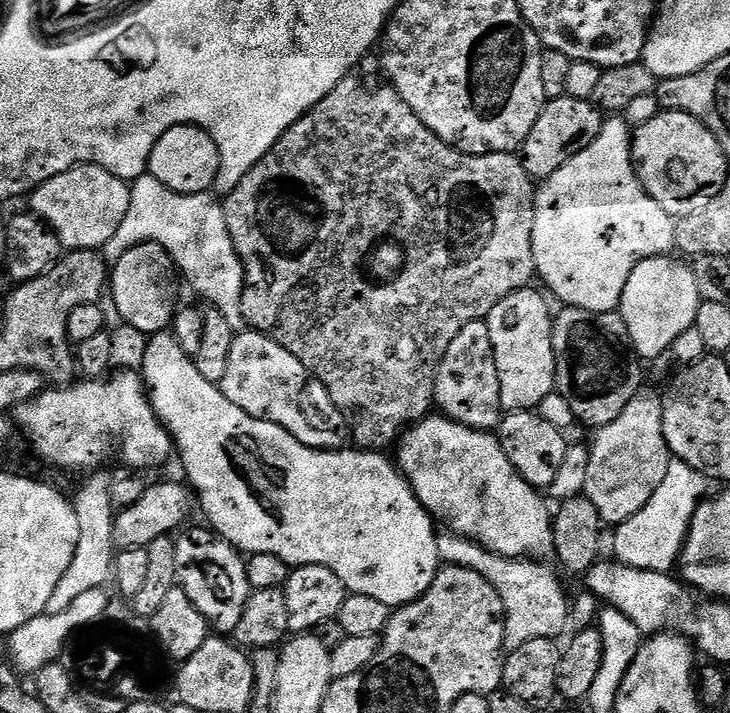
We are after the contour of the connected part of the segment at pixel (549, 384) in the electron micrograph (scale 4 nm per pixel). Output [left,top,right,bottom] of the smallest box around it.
[486,287,557,413]

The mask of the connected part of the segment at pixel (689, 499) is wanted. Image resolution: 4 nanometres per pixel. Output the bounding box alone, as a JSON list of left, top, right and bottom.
[615,459,710,573]

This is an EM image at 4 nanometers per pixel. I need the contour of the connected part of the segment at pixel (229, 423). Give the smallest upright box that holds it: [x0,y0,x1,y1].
[142,330,442,610]

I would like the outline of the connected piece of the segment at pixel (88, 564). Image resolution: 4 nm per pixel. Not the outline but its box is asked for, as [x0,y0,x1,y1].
[46,470,114,614]

